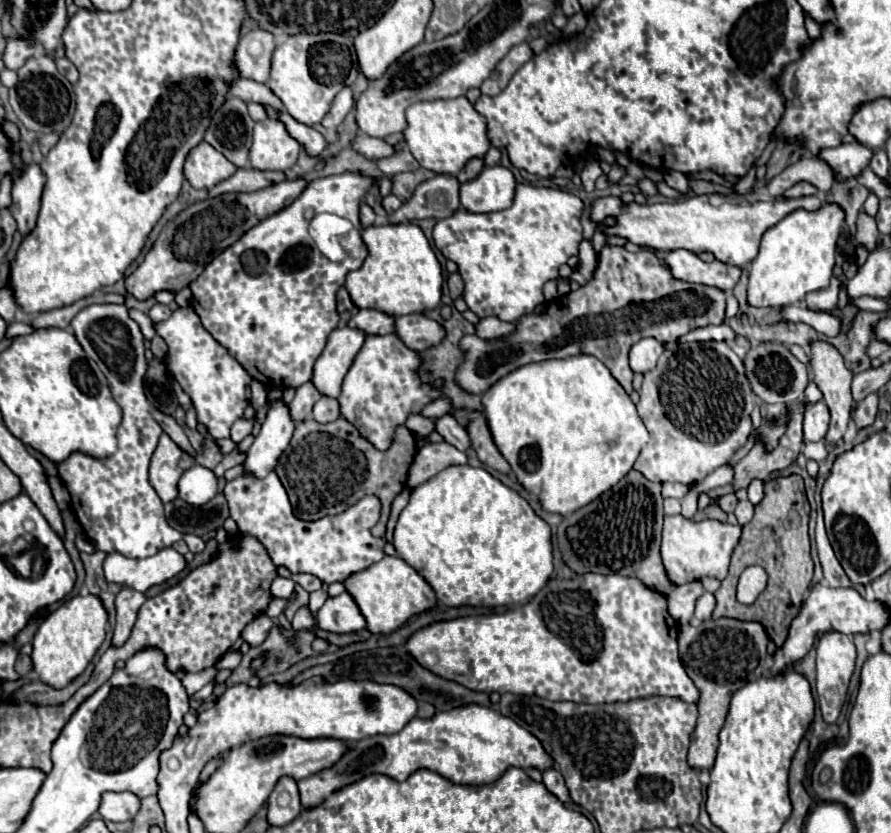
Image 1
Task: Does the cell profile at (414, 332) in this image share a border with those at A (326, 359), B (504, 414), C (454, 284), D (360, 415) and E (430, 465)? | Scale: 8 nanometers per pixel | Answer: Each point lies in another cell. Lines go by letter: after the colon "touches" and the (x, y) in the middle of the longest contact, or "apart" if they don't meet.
A: apart
B: apart
C: apart
D: touches (404, 344)
E: apart

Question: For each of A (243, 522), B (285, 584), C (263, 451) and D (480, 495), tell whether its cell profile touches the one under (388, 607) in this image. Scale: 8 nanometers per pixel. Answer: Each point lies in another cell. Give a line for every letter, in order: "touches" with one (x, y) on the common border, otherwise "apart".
A: touches (364, 568)
B: apart
C: apart
D: touches (419, 574)

